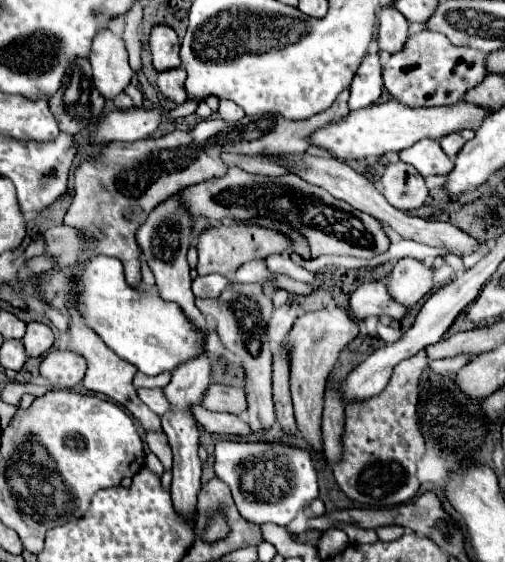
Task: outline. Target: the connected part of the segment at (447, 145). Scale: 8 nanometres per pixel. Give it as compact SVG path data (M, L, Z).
M463 129L463 133L451 133L451 137L443 137L441 147L447 153L447 157L455 157L459 153L459 149L473 137L471 129Z

